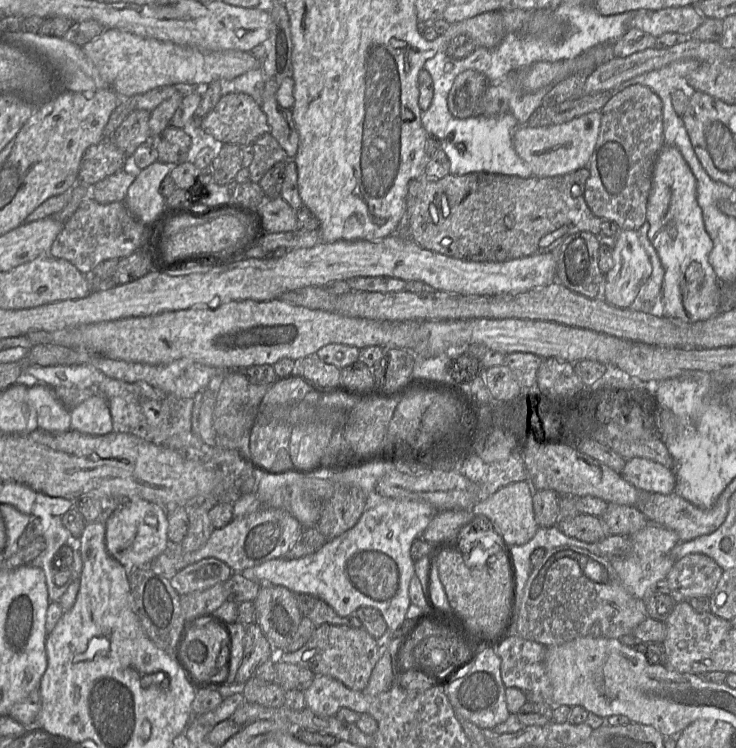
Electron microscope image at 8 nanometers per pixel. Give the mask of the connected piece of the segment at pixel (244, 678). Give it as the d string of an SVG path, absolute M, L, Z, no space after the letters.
M257 623L246 626L243 659L234 681L244 685L263 662L274 658L275 651Z

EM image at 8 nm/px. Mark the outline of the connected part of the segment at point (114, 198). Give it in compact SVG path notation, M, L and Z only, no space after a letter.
M124 169L106 177L90 188L90 197L101 204L124 202L134 175Z

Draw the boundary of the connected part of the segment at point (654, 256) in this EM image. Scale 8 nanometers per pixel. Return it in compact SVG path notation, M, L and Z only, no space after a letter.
M646 220L646 222L637 230L637 232L639 235L640 243L644 247L650 259L652 273L630 308L636 311L649 312L654 315L660 315L658 312L658 302L662 290L664 268L655 248L648 239L649 228L650 225Z

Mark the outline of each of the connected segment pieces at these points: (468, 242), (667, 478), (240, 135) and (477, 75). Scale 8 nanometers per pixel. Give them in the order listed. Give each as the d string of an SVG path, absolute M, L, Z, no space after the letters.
M589 168L550 177L521 178L477 172L448 174L441 179L426 176L411 180L407 193L409 238L420 247L440 254L476 262L505 262L552 252L570 235L578 232L601 234L602 219L593 214L585 201Z
M639 457L627 460L621 476L640 491L671 494L676 486L676 475L672 468Z
M226 91L216 106L200 120L200 126L215 140L239 146L253 144L259 136L270 132L267 116L261 104L252 96L235 91Z
M476 70L461 72L449 91L447 105L450 113L460 119L483 115L481 99L490 84L487 77Z

